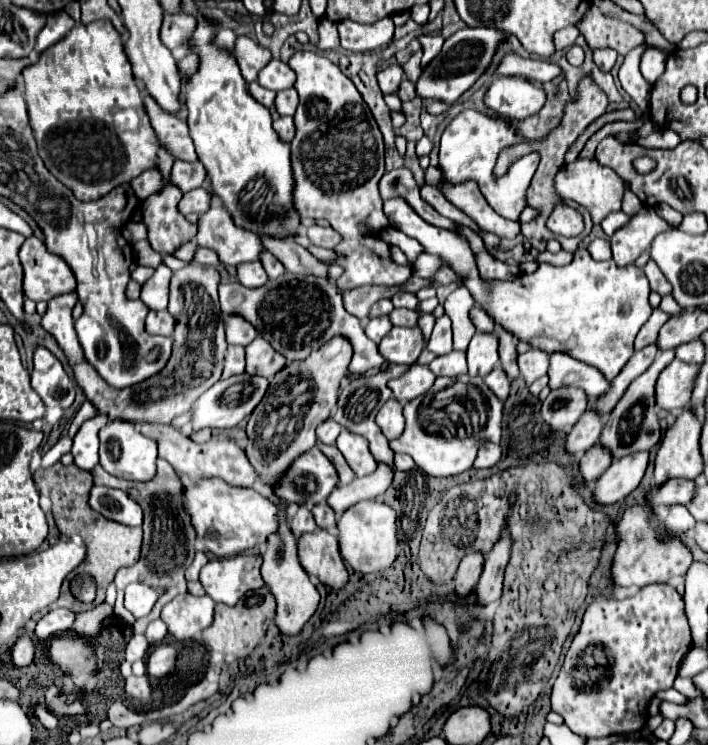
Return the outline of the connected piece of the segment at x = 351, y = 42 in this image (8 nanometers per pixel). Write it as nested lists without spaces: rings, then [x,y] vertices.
[[[386,16],[368,26],[344,20],[338,24],[338,32],[340,32],[340,42],[344,50],[374,52],[374,50],[386,48],[392,42],[394,22],[392,22],[392,16]]]

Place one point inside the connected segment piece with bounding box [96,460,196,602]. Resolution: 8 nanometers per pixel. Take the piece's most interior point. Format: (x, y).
(168, 549)

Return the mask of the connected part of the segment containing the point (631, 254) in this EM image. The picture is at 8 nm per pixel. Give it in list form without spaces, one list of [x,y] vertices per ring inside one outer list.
[[[642,208],[626,226],[616,230],[610,238],[612,258],[622,268],[634,264],[634,260],[648,250],[654,236],[670,230],[670,226],[656,214],[654,208]]]

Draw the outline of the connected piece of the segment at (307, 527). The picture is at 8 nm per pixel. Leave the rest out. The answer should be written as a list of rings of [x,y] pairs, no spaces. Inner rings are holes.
[[[300,506],[300,510],[296,512],[294,520],[290,522],[290,530],[292,530],[292,534],[296,536],[296,540],[298,540],[298,536],[302,536],[302,534],[306,534],[306,532],[314,532],[316,528],[318,528],[318,526],[316,526],[310,510],[308,510],[306,506]]]

